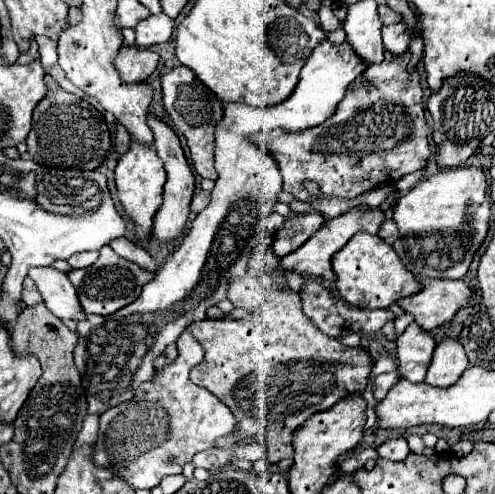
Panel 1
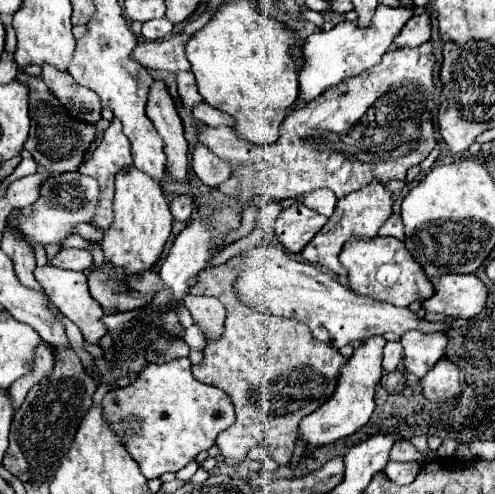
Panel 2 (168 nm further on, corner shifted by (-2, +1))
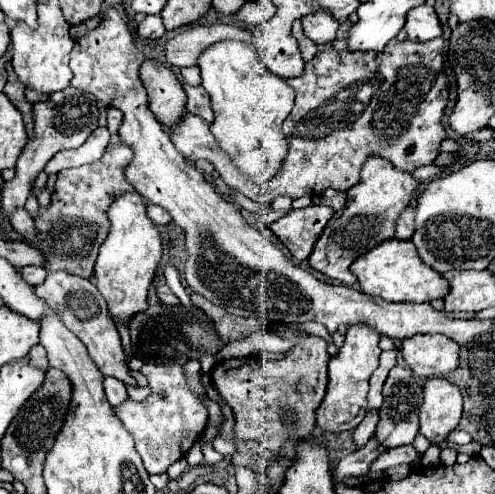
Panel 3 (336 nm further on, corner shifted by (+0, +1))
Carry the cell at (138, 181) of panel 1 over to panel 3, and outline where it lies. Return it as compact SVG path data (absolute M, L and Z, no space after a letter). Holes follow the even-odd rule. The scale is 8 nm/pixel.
M130 192L116 198L108 210L108 218L112 222L106 242L100 248L94 276L96 288L104 296L108 304L110 318L122 324L128 324L134 314L140 314L148 308L146 296L148 288L154 280L158 262L162 258L162 240L158 226L146 216L146 200L144 196Z

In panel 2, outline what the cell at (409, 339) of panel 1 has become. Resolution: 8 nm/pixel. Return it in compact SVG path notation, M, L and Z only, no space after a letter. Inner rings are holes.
M410 330L402 336L400 342L404 346L404 368L414 376L422 378L444 356L448 340L442 332Z

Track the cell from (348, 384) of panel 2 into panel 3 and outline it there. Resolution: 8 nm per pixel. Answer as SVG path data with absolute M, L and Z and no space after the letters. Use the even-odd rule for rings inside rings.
M364 324L348 326L346 330L346 340L340 352L330 358L328 362L328 392L326 398L316 412L316 424L322 426L328 432L346 432L354 430L366 416L366 394L368 394L368 380L372 372L378 366L378 356L380 356L380 346L378 346L380 334Z

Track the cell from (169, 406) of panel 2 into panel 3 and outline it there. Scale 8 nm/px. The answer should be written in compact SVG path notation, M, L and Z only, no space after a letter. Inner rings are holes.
M144 364L142 374L148 378L152 394L144 402L126 400L118 408L114 408L114 412L136 440L136 450L142 456L148 474L162 474L168 470L168 466L180 460L202 436L208 424L208 410L204 408L200 398L190 392L182 366Z

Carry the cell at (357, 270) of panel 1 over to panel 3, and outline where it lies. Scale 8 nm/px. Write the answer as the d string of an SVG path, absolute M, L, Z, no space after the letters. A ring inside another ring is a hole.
M384 240L376 248L372 248L368 254L360 256L350 270L356 274L362 292L368 296L380 296L388 302L432 302L438 298L444 298L450 292L448 282L442 274L438 274L434 268L426 266L416 246L410 240Z

